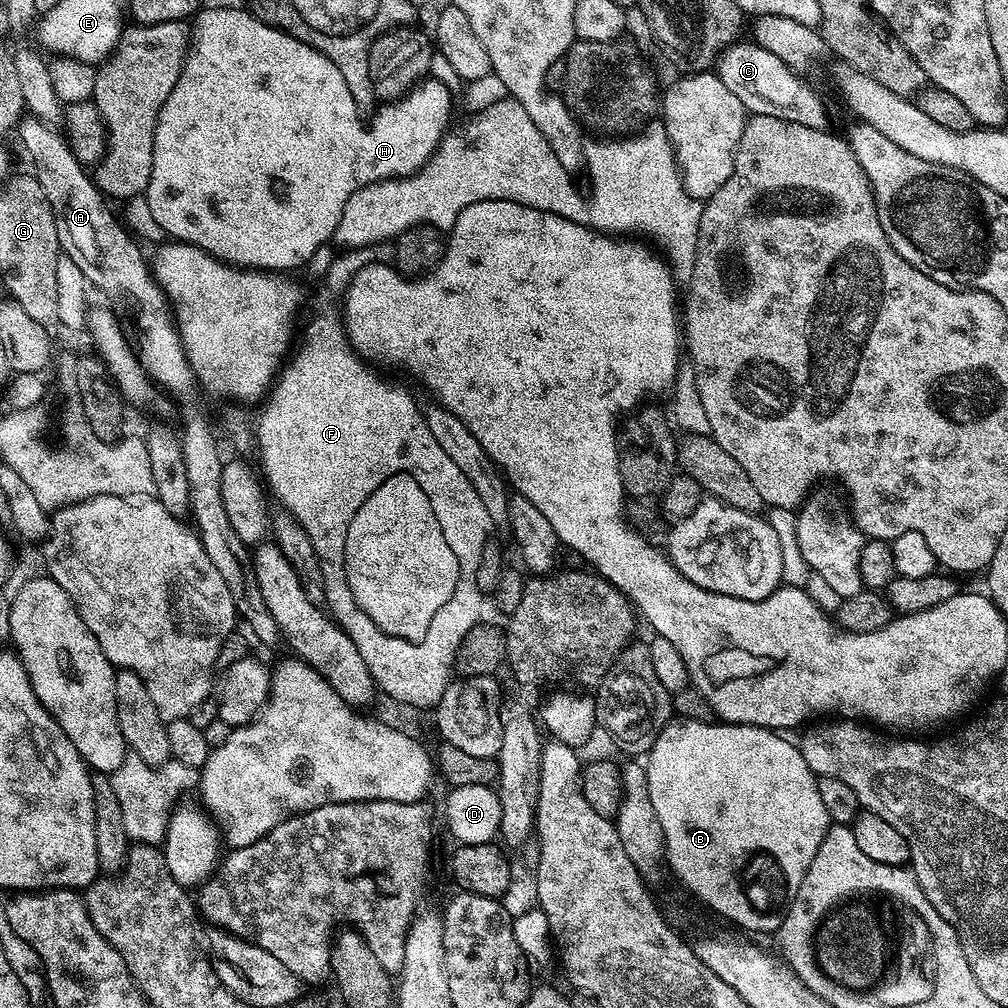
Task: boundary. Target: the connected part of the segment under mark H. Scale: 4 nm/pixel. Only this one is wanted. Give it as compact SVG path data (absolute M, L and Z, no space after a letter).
M207 8L197 12L191 21L190 43L180 77L178 82L174 82L174 90L170 90L170 98L166 98L166 106L162 106L158 114L154 130L152 177L146 193L148 212L152 215L153 222L168 235L165 237L181 244L198 246L227 264L278 273L288 270L284 268L300 268L304 263L307 265L312 255L327 245L324 244L327 240L331 241L335 237L338 218L342 218L342 206L350 202L350 194L354 194L354 190L385 178L411 176L423 168L446 135L453 93L436 79L425 79L399 102L385 103L384 109L377 114L376 121L369 128L364 128L360 121L361 109L357 108L350 94L350 86L346 86L346 78L342 78L338 66L334 66L326 54L306 46L306 42L298 42L298 38L278 28L264 24L251 11L244 9L243 12L240 8Z

